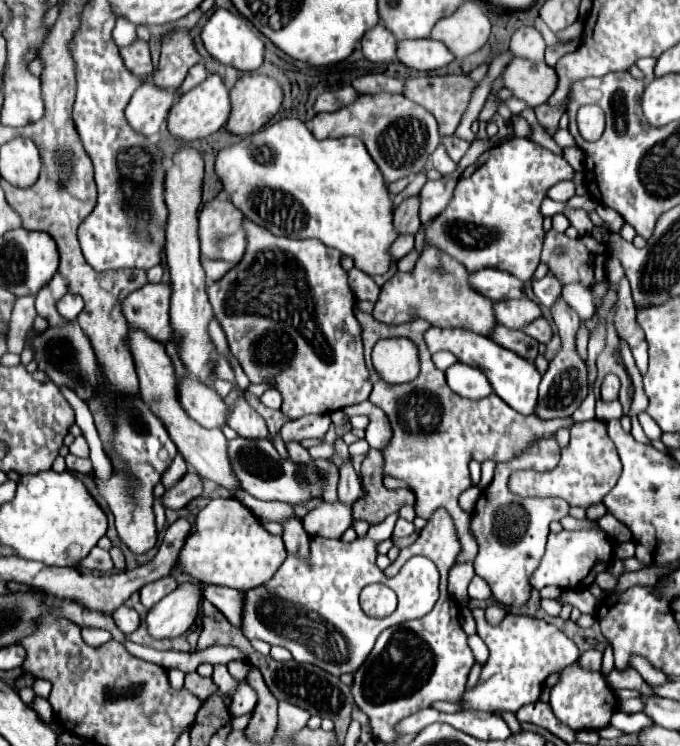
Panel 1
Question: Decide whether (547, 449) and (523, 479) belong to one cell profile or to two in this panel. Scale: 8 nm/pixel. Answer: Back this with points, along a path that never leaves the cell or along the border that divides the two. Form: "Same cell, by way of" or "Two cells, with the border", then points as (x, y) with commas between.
Two cells, with the border (562, 449), (559, 464), (554, 469), (548, 471), (521, 469), (515, 471), (508, 480), (508, 488), (512, 494), (527, 499), (533, 497), (543, 499)

